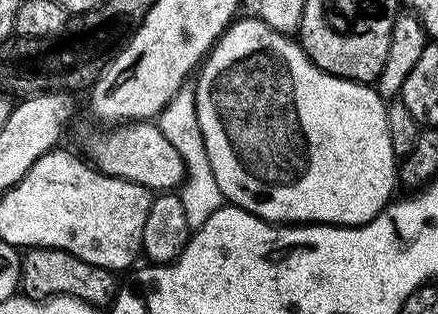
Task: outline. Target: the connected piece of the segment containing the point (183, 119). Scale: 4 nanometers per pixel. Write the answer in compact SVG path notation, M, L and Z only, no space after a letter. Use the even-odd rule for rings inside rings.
M191 86L180 88L177 95L163 107L157 117L159 128L173 142L173 150L181 154L185 175L181 185L181 195L185 206L185 218L192 230L200 228L218 208L224 207L221 186L217 186L217 178L213 178L213 166L209 166L209 154L205 154L205 142L201 138L201 130L195 113L195 89Z

